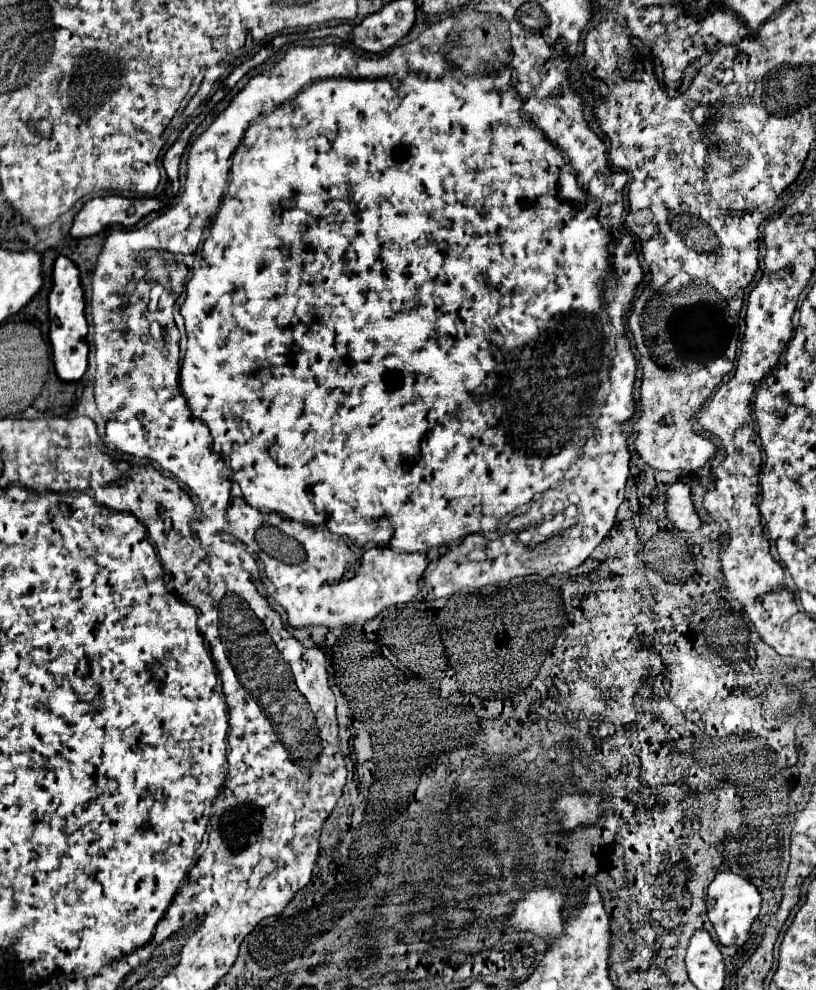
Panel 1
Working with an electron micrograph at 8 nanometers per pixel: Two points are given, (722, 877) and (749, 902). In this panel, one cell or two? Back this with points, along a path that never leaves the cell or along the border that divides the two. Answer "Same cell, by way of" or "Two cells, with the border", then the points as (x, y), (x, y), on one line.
Same cell, by way of (739, 889)

